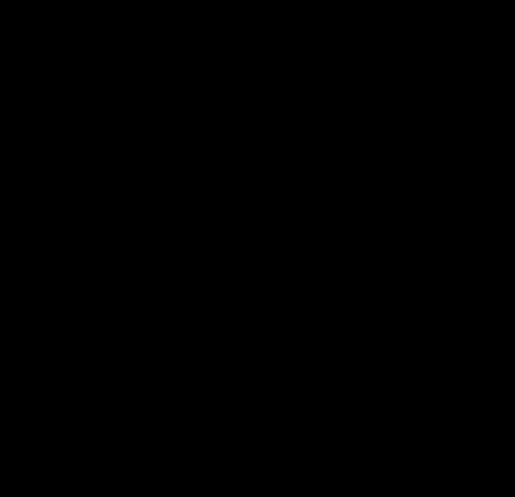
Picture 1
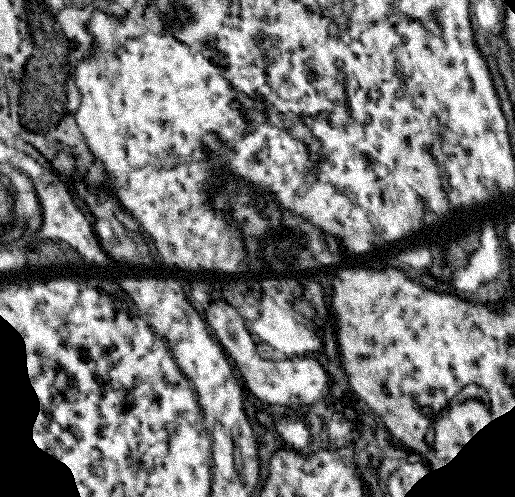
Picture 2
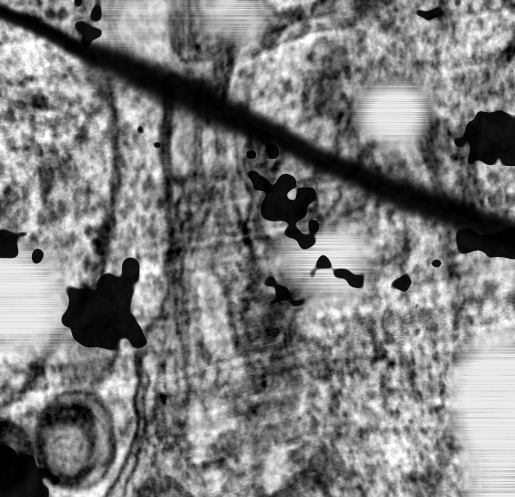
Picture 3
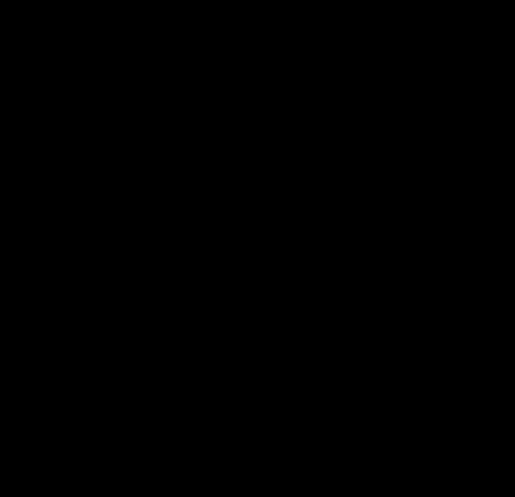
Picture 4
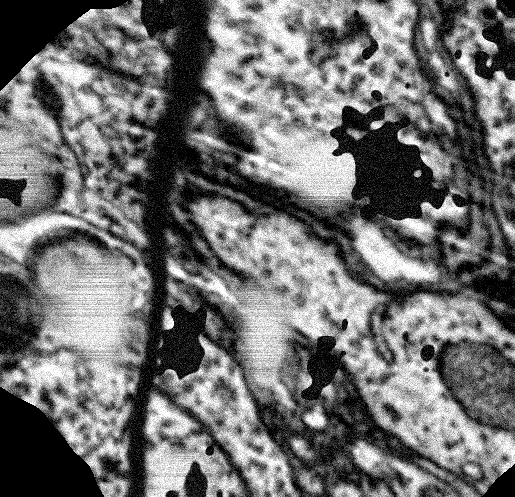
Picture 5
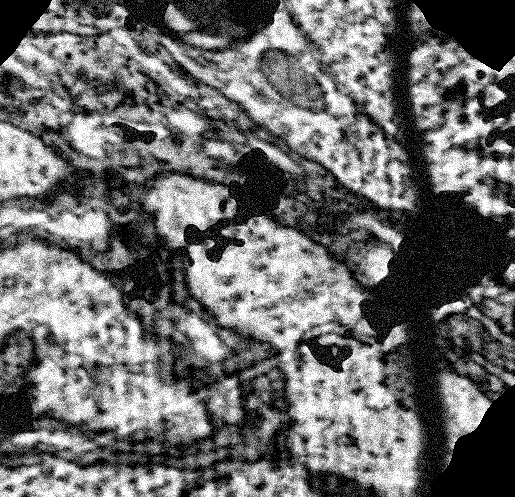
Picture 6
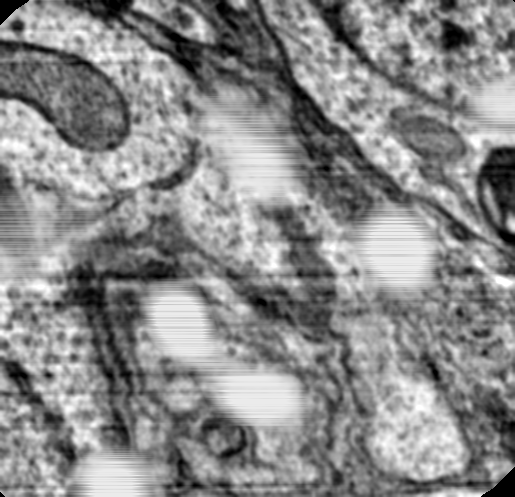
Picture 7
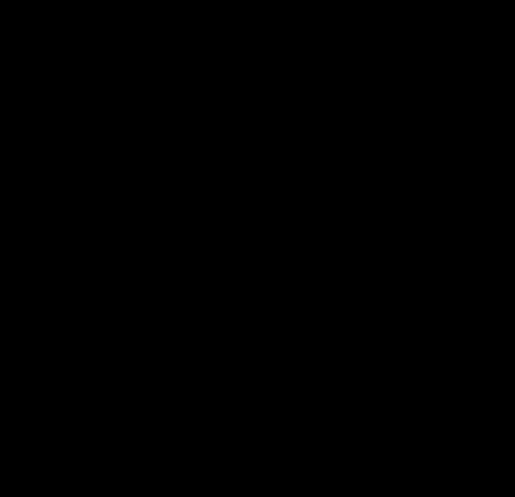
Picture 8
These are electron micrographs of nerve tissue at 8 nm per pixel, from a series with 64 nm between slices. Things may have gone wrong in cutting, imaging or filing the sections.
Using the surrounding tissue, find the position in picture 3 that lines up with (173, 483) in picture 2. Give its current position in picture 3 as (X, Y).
(44, 71)

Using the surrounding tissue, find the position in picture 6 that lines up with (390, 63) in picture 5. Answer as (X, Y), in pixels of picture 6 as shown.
(50, 401)

